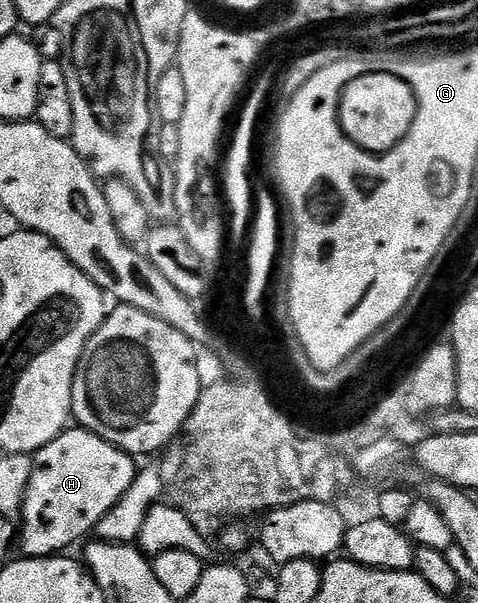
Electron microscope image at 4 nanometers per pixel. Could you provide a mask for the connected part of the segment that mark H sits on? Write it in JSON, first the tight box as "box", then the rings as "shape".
{"box":[18,426,138,557],"shape":[[[79,426],[61,432],[54,442],[40,449],[34,456],[34,467],[24,494],[24,504],[18,513],[18,548],[25,557],[54,556],[68,550],[84,535],[95,533],[98,522],[130,490],[138,471],[138,464],[129,453],[106,442],[98,434],[87,432]]]}

